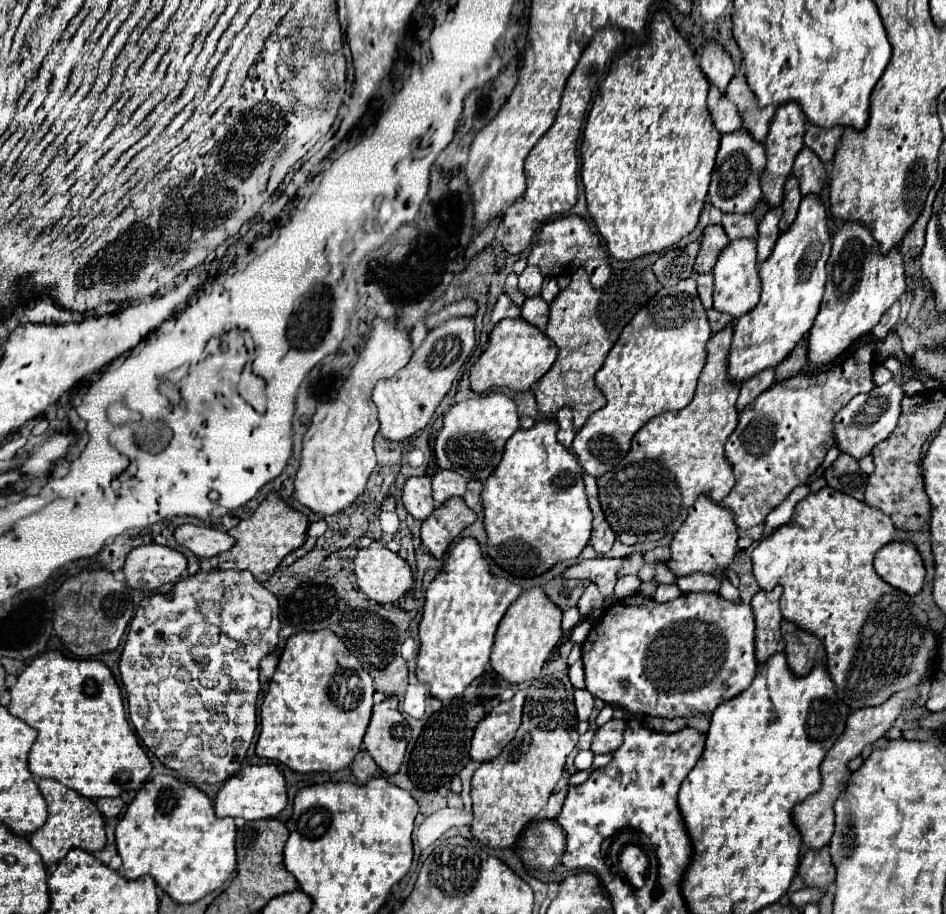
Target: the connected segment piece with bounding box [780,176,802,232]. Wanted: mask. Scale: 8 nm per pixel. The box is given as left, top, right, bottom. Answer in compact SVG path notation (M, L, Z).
M790 176L788 182L786 182L786 190L784 190L784 204L782 204L784 216L782 216L782 224L780 224L782 232L788 230L788 226L794 222L800 200L802 200L802 194L800 194L800 188L798 188L798 180L794 176Z

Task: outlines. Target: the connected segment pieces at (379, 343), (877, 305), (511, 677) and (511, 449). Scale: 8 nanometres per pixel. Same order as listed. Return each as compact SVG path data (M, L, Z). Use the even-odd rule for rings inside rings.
M376 318L372 324L372 334L364 346L364 350L360 352L350 376L346 378L338 400L336 402L326 402L320 404L312 424L308 428L308 432L304 434L302 440L302 460L300 460L300 468L296 472L296 480L294 480L294 496L298 502L302 502L306 508L310 508L312 512L326 516L326 514L336 514L344 508L348 508L364 490L368 476L372 474L374 466L376 466L376 456L374 456L374 436L380 428L378 424L378 410L376 404L372 402L372 390L376 386L376 382L380 378L388 378L394 376L402 366L408 364L408 360L412 358L414 348L410 342L410 334L406 328L398 328L394 324L394 320L386 320L386 318Z
M846 222L832 238L832 252L826 264L828 282L820 312L808 332L808 362L824 366L844 354L856 340L868 336L886 310L904 294L906 276L902 254L894 248L886 256L880 254L870 230L862 224Z
M542 588L524 590L518 596L518 600L508 608L504 620L496 630L496 640L490 658L492 670L508 684L522 684L538 678L550 652L562 640L560 620L562 620L560 608L552 604L552 600L544 594Z
M536 422L530 430L518 430L506 442L500 466L488 476L482 488L484 528L486 528L486 554L512 576L536 578L564 560L576 558L590 540L592 512L584 494L582 466L578 460L556 440L556 422Z

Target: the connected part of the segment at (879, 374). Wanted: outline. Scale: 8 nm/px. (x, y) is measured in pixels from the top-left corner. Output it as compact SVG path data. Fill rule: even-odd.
M882 364L874 368L873 374L873 383L875 386L882 386L892 379L892 374Z

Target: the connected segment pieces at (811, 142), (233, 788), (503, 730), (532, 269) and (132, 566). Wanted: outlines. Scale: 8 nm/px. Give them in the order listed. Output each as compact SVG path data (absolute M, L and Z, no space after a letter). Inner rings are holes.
M810 126L806 130L804 144L806 144L806 148L810 148L826 164L826 162L830 162L834 158L836 144L838 144L840 136L842 136L842 128L840 126L834 126L830 130L824 130L824 128L818 128L818 126Z
M262 764L262 766L246 766L232 778L228 778L214 800L214 810L218 818L240 816L244 820L262 820L278 816L286 808L286 802L288 796L282 772L274 764Z
M518 690L512 700L500 702L496 708L492 708L490 714L476 726L470 756L476 762L486 762L496 758L504 746L514 738L520 718L522 718L522 706L524 706L524 690Z
M526 266L524 272L518 276L518 290L526 298L538 296L540 288L542 288L542 280L544 280L544 276L540 274L540 270L536 266Z
M150 544L134 548L124 564L124 580L128 586L154 592L162 584L176 582L186 572L186 556L174 548Z

